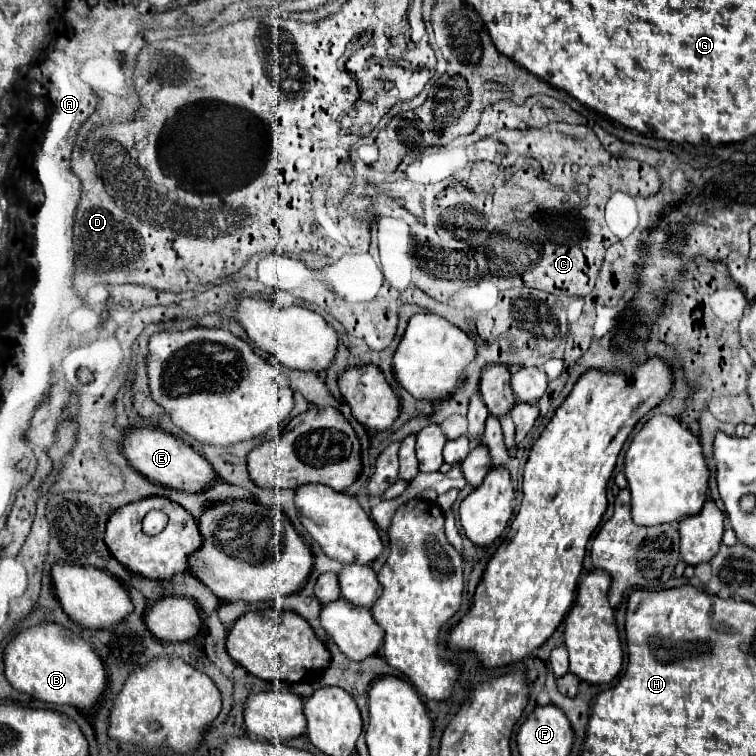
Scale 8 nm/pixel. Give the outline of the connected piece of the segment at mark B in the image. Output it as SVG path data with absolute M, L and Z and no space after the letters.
M54 622L20 632L4 652L4 670L12 688L50 704L90 710L106 690L106 670L96 652L82 638Z

